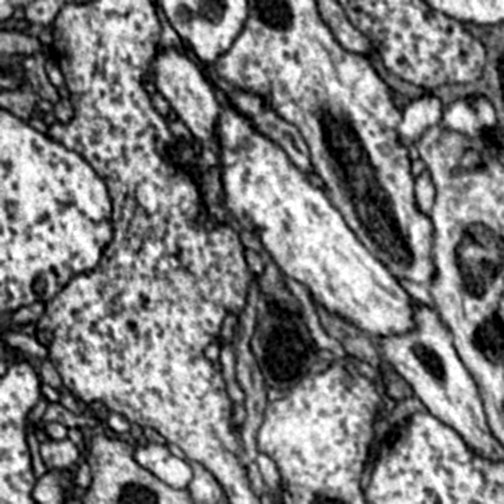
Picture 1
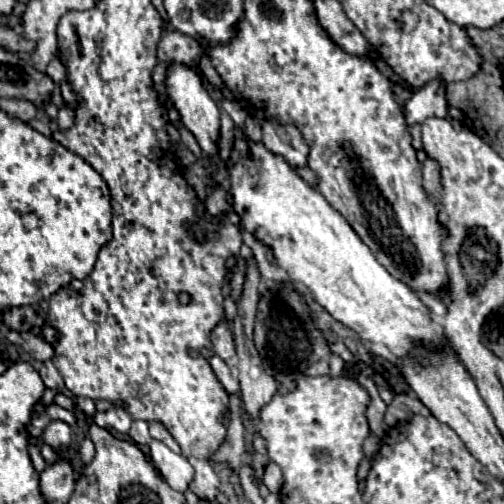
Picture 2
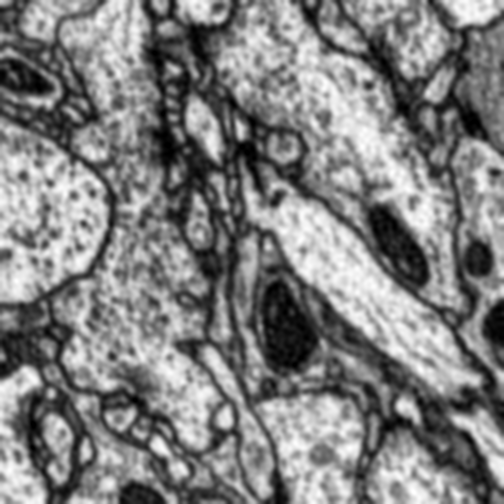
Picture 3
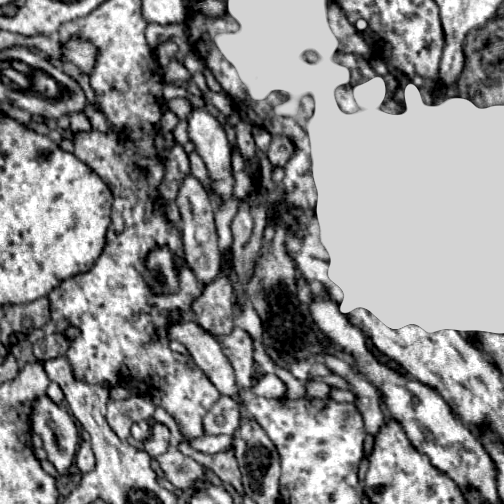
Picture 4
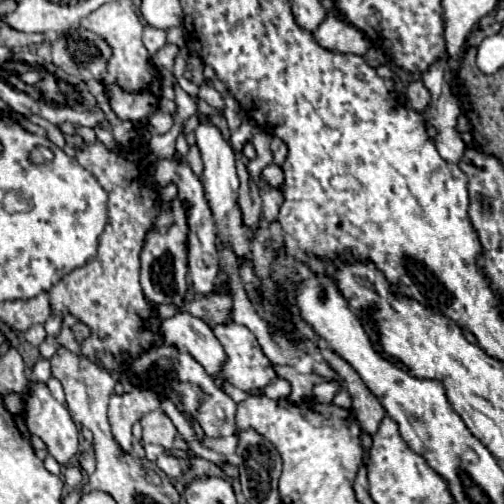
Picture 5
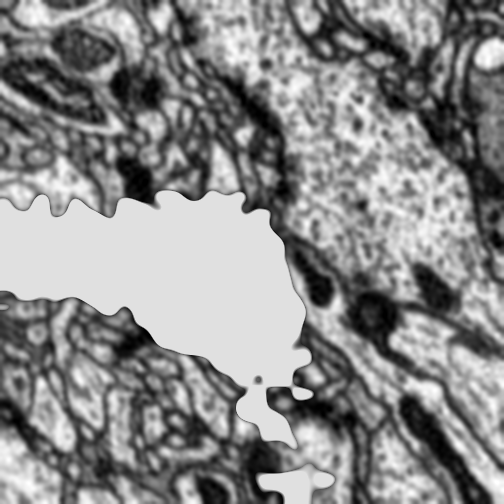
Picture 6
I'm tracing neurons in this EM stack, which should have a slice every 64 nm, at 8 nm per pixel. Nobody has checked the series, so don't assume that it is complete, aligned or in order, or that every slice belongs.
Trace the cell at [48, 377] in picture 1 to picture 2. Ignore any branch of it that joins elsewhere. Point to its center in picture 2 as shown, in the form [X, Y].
[50, 376]

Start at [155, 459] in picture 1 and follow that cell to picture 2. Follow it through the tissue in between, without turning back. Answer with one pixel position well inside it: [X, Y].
[170, 465]

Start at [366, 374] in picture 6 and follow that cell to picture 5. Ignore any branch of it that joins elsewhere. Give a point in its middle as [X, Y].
[437, 434]

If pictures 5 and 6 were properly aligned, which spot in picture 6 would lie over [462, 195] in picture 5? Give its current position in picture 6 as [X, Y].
[462, 195]

